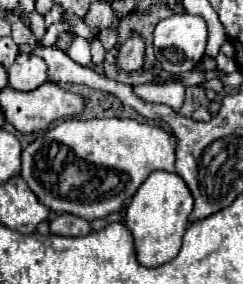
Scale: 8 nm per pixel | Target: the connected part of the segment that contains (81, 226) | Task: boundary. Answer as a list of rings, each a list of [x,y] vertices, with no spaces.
[[[61,213],[51,219],[51,233],[67,235],[67,237],[85,237],[91,233],[91,225],[89,225],[89,221],[77,217],[77,215]]]

